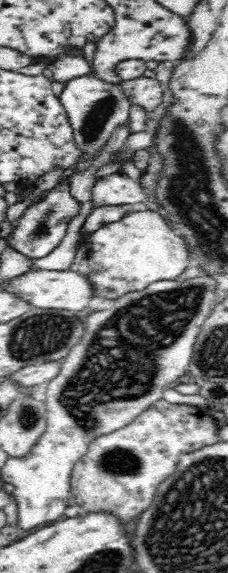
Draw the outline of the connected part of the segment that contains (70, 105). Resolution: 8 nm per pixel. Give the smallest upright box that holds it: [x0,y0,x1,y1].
[59,75,130,160]

